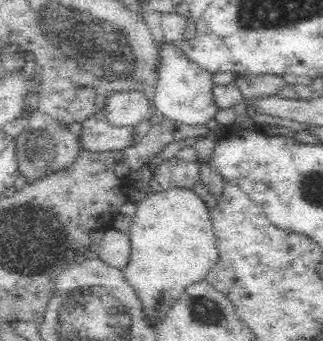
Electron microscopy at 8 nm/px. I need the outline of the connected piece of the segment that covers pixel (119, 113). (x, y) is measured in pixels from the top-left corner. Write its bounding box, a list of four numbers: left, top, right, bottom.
[103,90,154,126]

